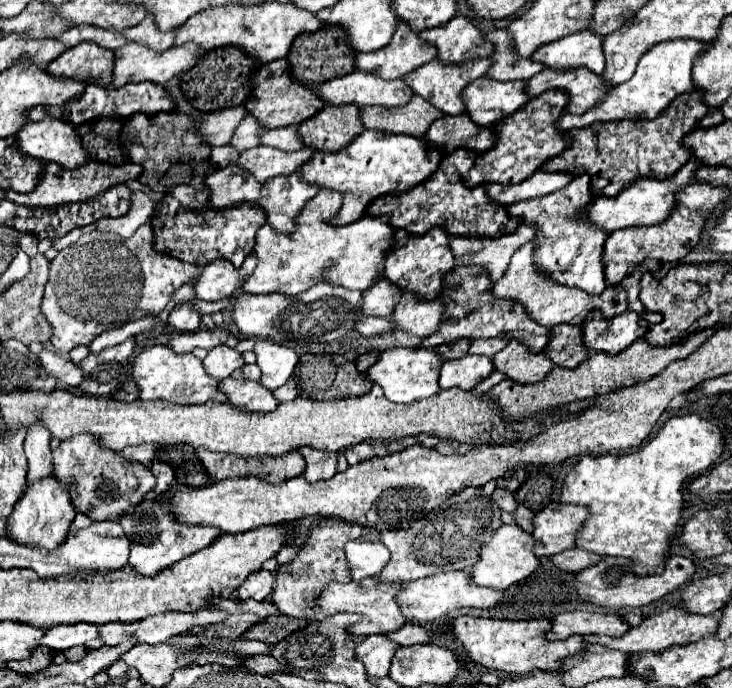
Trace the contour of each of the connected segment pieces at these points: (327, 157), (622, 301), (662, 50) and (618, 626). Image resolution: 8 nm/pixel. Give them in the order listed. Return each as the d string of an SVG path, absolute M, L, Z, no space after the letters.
M362 131L348 149L338 153L314 151L312 159L300 167L300 177L308 185L318 185L342 193L342 207L330 223L348 225L364 217L366 207L380 195L404 193L424 181L442 159L438 147L428 147L424 139L412 135L394 135L384 131Z
M524 243L512 255L508 271L502 275L500 281L496 281L492 285L492 293L498 299L510 299L510 301L520 303L524 307L524 311L530 315L530 319L534 319L536 323L540 323L548 329L558 323L580 325L586 319L586 313L590 313L592 309L602 311L604 319L612 319L626 311L626 291L622 287L606 287L606 291L602 295L588 295L580 289L570 289L570 287L552 283L552 281L548 281L548 277L540 275L540 271L532 263L532 251L534 251L534 245Z
M676 39L676 41L664 41L660 45L654 45L646 51L646 55L640 57L636 73L612 87L608 95L596 103L596 107L588 109L584 115L568 115L564 113L564 119L560 119L560 127L564 131L570 131L574 127L588 127L596 121L622 121L622 119L654 119L658 117L674 97L682 93L690 93L694 89L692 85L692 63L694 59L704 51L708 43L694 41L694 39Z
M588 611L562 613L552 619L550 631L546 631L548 641L566 639L570 635L608 635L622 637L630 627L618 615L602 615Z

